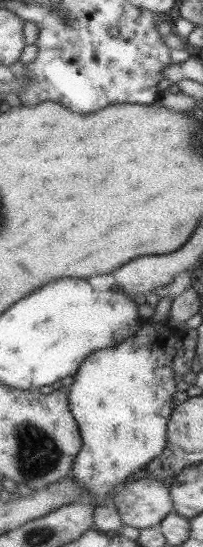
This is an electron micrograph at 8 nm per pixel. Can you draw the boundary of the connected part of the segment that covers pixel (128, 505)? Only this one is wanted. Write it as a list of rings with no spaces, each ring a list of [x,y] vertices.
[[[150,477],[126,482],[110,501],[123,525],[138,530],[158,526],[164,516],[173,511],[169,489]]]

